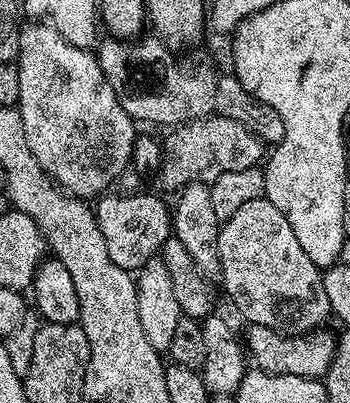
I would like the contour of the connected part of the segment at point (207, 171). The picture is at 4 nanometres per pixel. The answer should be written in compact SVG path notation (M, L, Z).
M218 114L190 120L188 124L172 127L167 140L162 141L163 161L157 169L159 184L170 194L178 193L187 184L211 185L229 170L249 170L264 159L265 144L259 135L249 131L241 122Z

